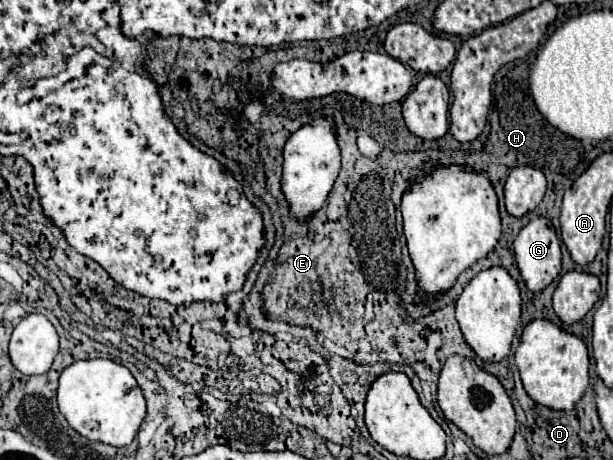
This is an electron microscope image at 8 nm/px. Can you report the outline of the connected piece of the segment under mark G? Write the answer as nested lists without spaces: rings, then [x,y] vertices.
[[[535,217],[533,221],[529,221],[515,237],[513,251],[515,251],[521,277],[525,279],[527,287],[535,293],[545,289],[561,273],[561,243],[557,239],[555,227],[551,225],[549,217]]]

